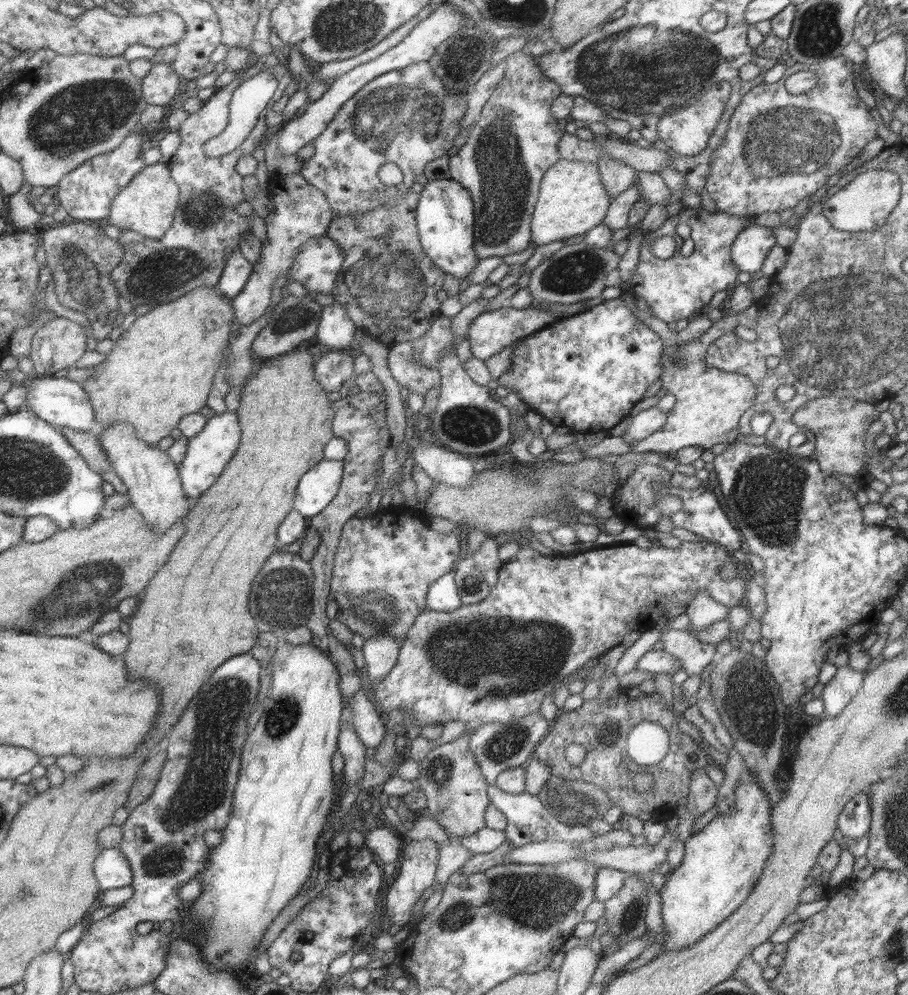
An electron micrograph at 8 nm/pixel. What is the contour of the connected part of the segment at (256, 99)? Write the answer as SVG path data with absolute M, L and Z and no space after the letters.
M259 72L250 79L245 80L239 84L239 87L233 91L231 98L229 98L229 104L227 106L227 126L221 134L207 139L207 142L203 143L202 151L209 158L221 158L224 154L234 150L246 136L250 133L253 128L258 115L268 103L269 99L275 92L277 82L275 78L266 72Z

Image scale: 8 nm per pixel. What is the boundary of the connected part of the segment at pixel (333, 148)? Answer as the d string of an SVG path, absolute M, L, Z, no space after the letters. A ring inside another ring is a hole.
M426 61L411 63L407 67L391 70L377 76L346 100L337 114L327 123L323 132L314 138L314 154L302 161L299 174L325 195L333 218L361 217L375 208L390 209L403 194L411 190L417 174L422 174L427 162L446 154L460 131L459 120L467 108L467 93L452 95L431 72ZM386 162L395 163L402 172L402 181L383 186L377 179L377 170Z

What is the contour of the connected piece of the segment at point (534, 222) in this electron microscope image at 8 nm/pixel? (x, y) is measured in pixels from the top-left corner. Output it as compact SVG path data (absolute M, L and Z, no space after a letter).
M560 158L546 170L540 182L538 200L531 215L531 240L536 245L542 245L577 234L584 235L603 221L609 203L610 194L601 182L596 163Z

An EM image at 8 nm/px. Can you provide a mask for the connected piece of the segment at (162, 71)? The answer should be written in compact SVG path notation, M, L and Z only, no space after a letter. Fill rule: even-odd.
M152 64L149 73L141 79L141 96L149 105L173 108L183 87L181 78L167 64Z

